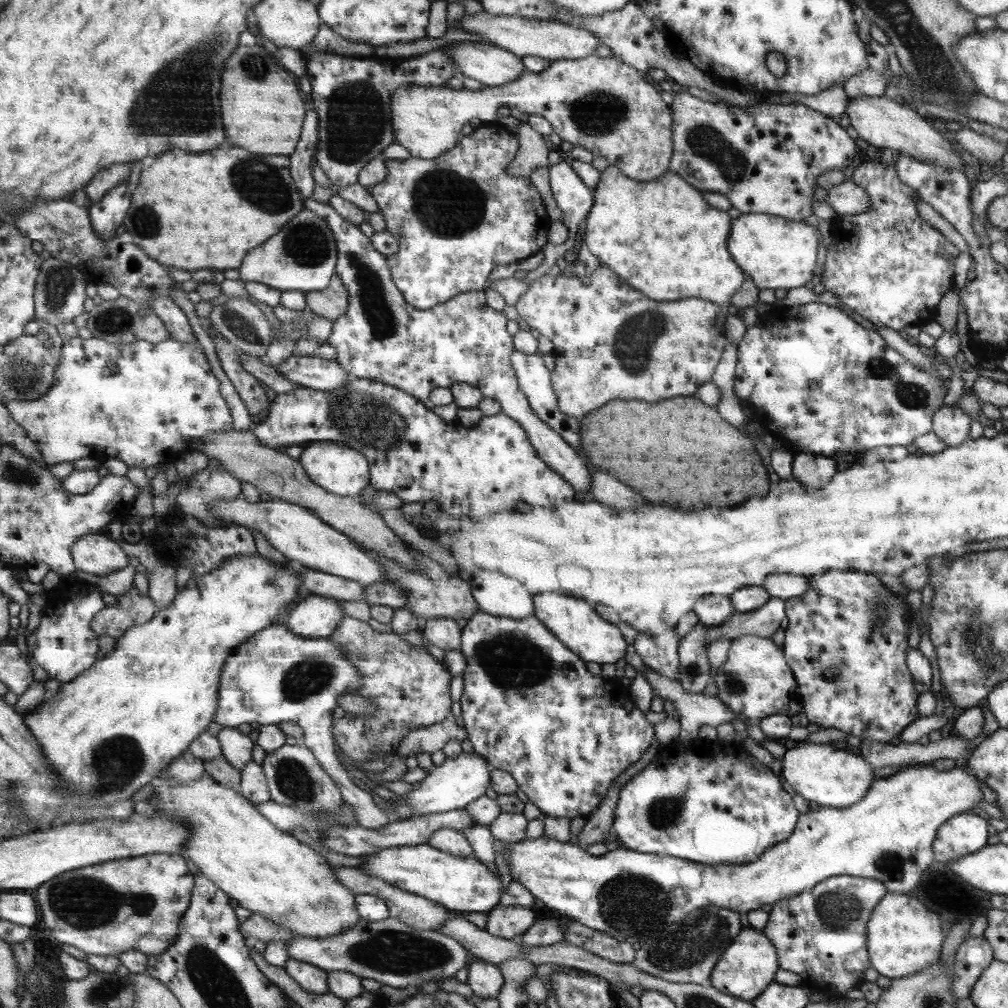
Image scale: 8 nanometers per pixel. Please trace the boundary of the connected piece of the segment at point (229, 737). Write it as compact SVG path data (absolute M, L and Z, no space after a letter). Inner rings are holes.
M224 727L216 736L221 744L223 757L240 772L252 761L254 743L249 735L244 735L237 728Z

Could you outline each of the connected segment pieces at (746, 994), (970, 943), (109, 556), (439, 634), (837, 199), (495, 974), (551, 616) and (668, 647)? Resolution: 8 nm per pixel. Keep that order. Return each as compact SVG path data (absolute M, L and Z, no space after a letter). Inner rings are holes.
M744 928L732 944L719 956L710 974L710 984L720 992L729 993L745 1001L758 999L775 980L780 969L778 949L763 933L752 928Z
M984 935L966 939L957 949L952 971L952 995L958 999L970 996L972 986L985 968L993 961L992 946L984 939Z
M102 532L83 536L75 544L72 555L78 571L97 575L120 572L128 566L130 559L122 548L121 540L113 540Z
M448 618L428 619L423 632L430 643L445 653L461 649L462 628L455 620Z
M848 178L845 182L827 189L828 205L838 215L858 215L864 213L870 205L867 193Z
M475 962L468 968L466 983L480 998L497 998L504 984L499 966L489 962Z
M559 592L534 594L532 599L534 600L533 614L543 621L571 652L578 654L584 663L616 664L620 658L625 658L628 644L624 636L614 624L604 620L588 601L564 596Z
M675 630L656 636L638 632L633 646L646 667L655 674L675 680L679 668L680 642Z

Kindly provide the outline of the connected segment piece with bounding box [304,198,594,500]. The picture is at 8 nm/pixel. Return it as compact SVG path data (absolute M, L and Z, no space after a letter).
M307 198L304 202L305 209L315 212L327 222L328 227L335 234L338 242L338 263L335 266L335 274L338 275L350 293L350 303L347 312L339 319L332 320L335 326L327 340L336 351L336 361L344 369L350 379L364 378L374 379L394 388L403 389L411 393L416 400L426 402L430 392L434 388L450 388L453 383L466 383L474 388L479 388L485 397L492 398L501 406L501 412L514 417L527 430L530 442L539 452L539 456L560 476L564 477L575 488L575 492L584 492L586 500L591 499L593 477L586 460L572 449L563 436L555 429L550 428L531 407L530 401L524 395L519 385L518 373L511 364L512 336L506 332L506 316L499 310L492 309L487 304L486 291L468 291L447 303L437 305L429 310L415 308L407 304L403 292L395 284L391 275L390 262L375 248L370 237L366 237L358 226L340 216L339 212L328 203L316 202Z

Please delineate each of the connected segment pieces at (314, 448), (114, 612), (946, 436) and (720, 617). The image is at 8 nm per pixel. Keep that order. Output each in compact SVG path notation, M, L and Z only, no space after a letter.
M338 442L306 444L300 454L299 460L307 469L307 475L316 484L327 489L328 492L338 496L360 496L371 482L371 463L364 453L349 448Z
M135 586L122 595L117 595L119 603L100 611L92 623L95 634L111 636L120 640L128 628L142 625L158 611L148 595L141 594Z
M956 403L944 405L944 408L935 412L935 426L932 432L944 442L947 447L956 447L967 443L970 436L972 418Z
M703 595L695 600L692 610L700 623L707 627L718 626L730 619L734 614L734 605L726 595Z

